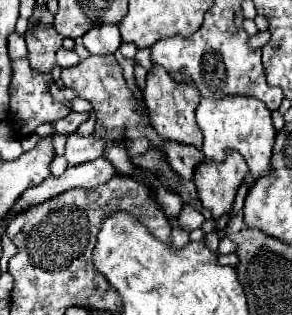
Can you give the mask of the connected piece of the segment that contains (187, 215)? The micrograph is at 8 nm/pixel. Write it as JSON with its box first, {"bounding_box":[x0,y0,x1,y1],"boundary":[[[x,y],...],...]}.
{"bounding_box":[179,207,205,231],"boundary":[[[183,207],[183,211],[179,213],[179,225],[181,225],[183,229],[187,229],[187,231],[193,231],[193,229],[201,227],[203,221],[205,221],[203,215],[197,213],[197,211],[191,209],[191,207]]]}

